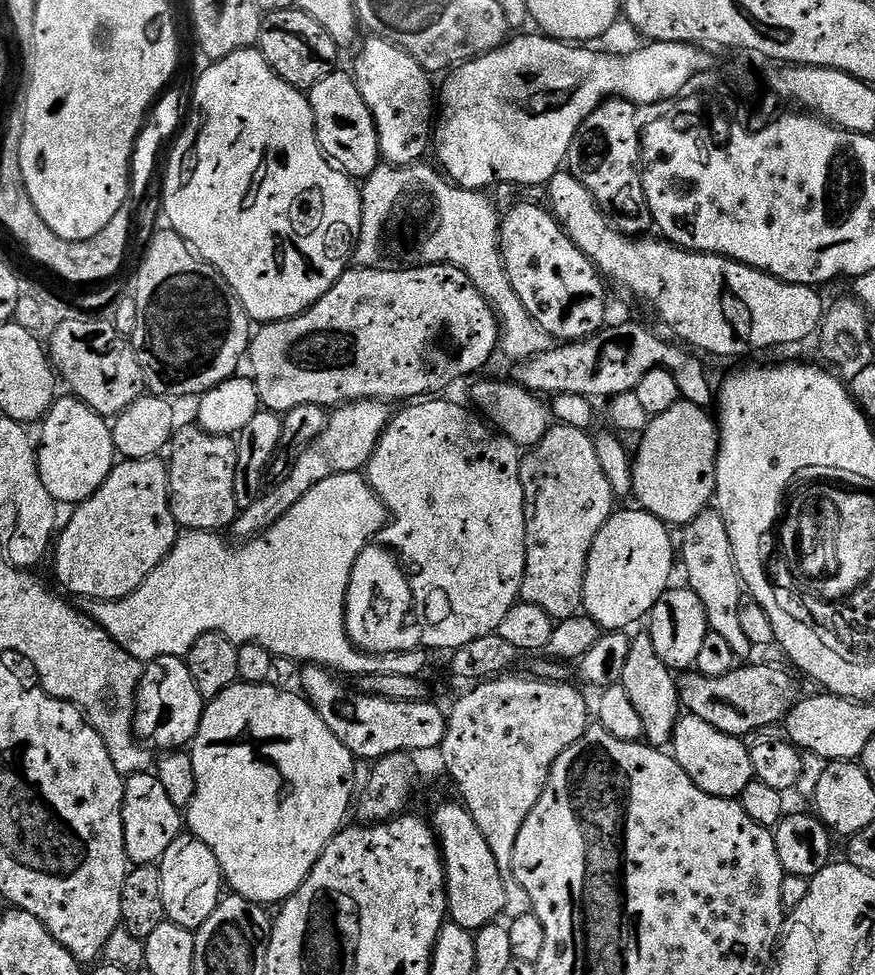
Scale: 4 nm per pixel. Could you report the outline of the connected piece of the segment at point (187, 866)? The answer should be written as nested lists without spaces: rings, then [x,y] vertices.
[[[182,834],[174,842],[170,842],[170,850],[162,854],[159,865],[162,878],[162,906],[165,917],[171,923],[191,928],[201,928],[214,914],[222,899],[222,877],[218,858],[214,858],[214,850],[206,846],[197,836]]]

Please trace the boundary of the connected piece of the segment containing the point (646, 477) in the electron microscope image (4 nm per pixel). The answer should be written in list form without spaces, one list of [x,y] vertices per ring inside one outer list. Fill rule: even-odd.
[[[680,399],[666,414],[658,414],[649,419],[648,425],[639,437],[640,445],[634,449],[632,460],[633,488],[631,495],[639,507],[657,516],[669,526],[685,525],[704,513],[713,503],[716,494],[716,471],[720,453],[720,430],[715,419],[708,417],[709,409]]]

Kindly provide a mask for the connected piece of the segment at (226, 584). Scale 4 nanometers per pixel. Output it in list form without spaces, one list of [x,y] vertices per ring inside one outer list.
[[[360,472],[334,474],[334,478],[326,478],[326,482],[318,482],[318,486],[314,486],[314,490],[310,490],[310,494],[306,494],[301,500],[294,502],[294,506],[290,506],[288,513],[282,518],[278,518],[278,522],[274,522],[274,526],[270,526],[261,536],[256,537],[254,540],[241,543],[239,546],[229,542],[227,539],[224,541],[223,539],[225,537],[218,532],[181,531],[177,535],[176,544],[170,550],[170,554],[166,554],[164,561],[148,575],[146,582],[142,582],[142,586],[138,586],[138,590],[134,590],[129,596],[121,600],[95,601],[91,605],[90,615],[98,626],[102,626],[106,630],[106,634],[110,634],[110,638],[114,638],[114,642],[118,642],[118,646],[122,646],[122,650],[126,650],[126,654],[130,654],[134,658],[145,662],[151,662],[151,660],[152,662],[158,662],[164,656],[187,657],[188,651],[192,649],[194,642],[198,642],[198,638],[202,638],[202,634],[217,632],[225,636],[234,645],[257,644],[258,646],[266,646],[266,650],[270,650],[273,657],[280,659],[281,656],[284,660],[301,660],[301,665],[319,666],[329,669],[333,673],[343,674],[345,677],[349,676],[348,678],[373,676],[374,674],[424,676],[428,668],[429,653],[427,651],[363,652],[348,637],[348,627],[344,621],[344,607],[346,606],[346,598],[348,597],[348,583],[350,582],[350,574],[354,570],[354,562],[358,558],[360,551],[368,547],[369,544],[373,543],[383,533],[389,520],[388,507],[380,501],[376,491],[368,484],[367,479]]]

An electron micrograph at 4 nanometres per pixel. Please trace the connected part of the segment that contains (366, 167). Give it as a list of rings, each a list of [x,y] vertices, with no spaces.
[[[337,70],[307,89],[306,95],[314,114],[316,137],[321,150],[341,172],[357,182],[363,181],[379,167],[382,157],[376,123],[355,79],[349,73],[347,76],[343,70]]]

